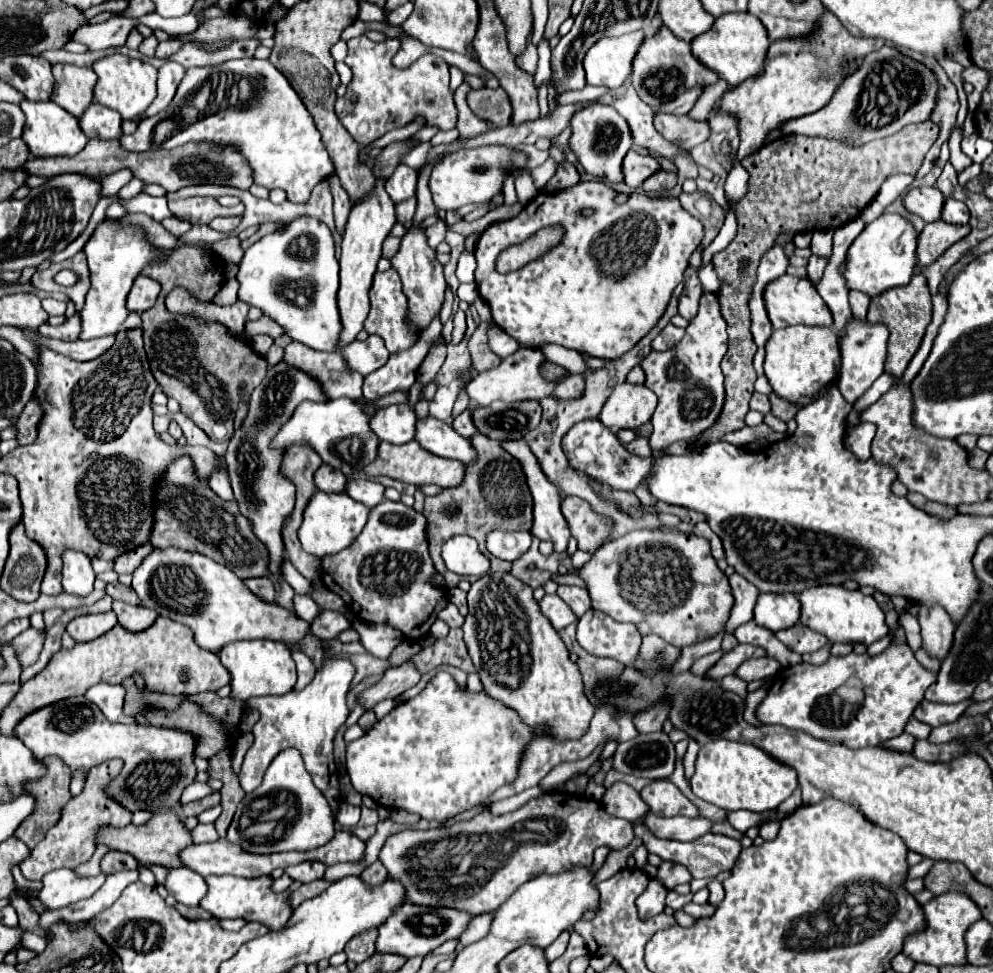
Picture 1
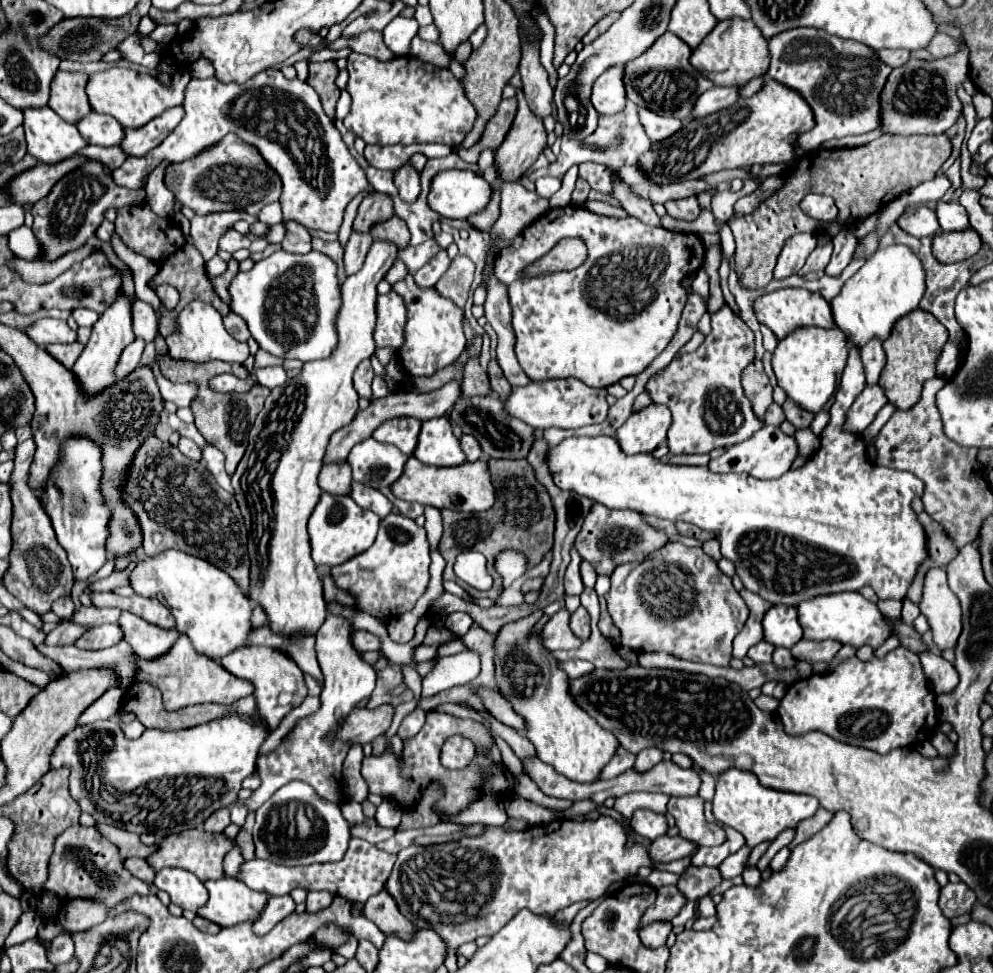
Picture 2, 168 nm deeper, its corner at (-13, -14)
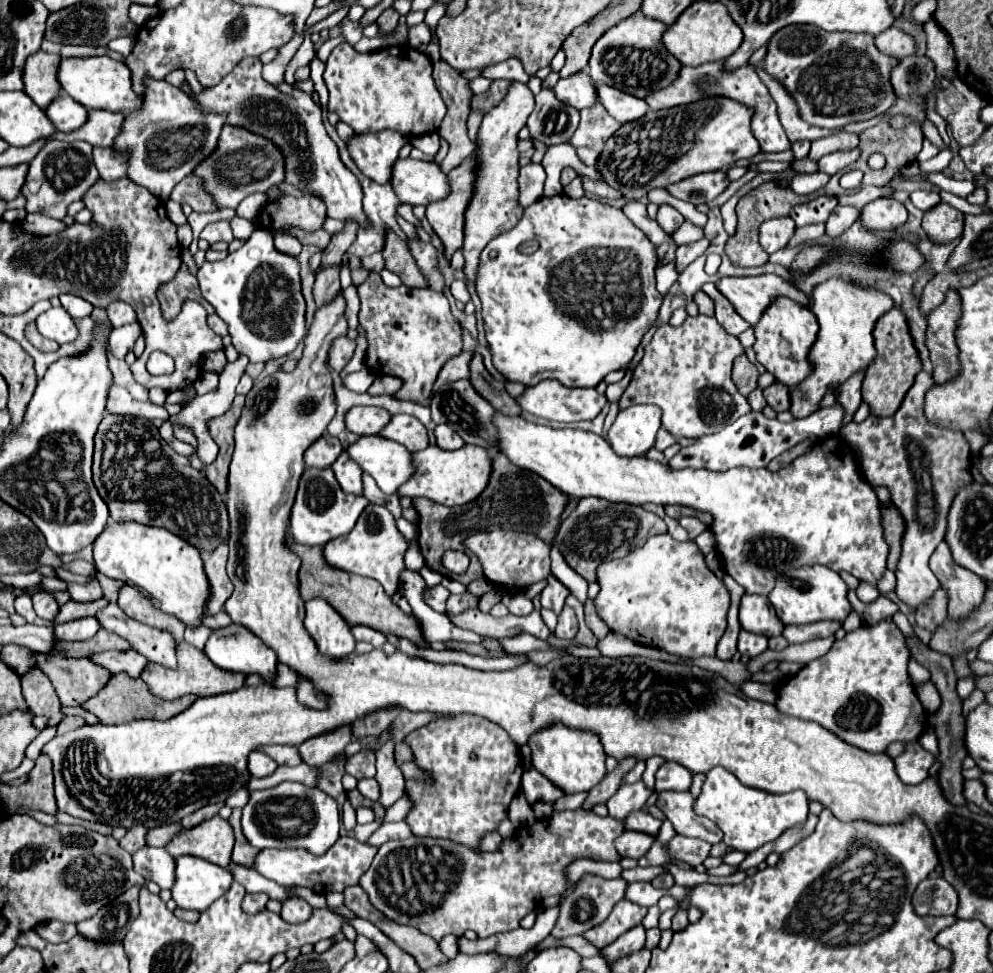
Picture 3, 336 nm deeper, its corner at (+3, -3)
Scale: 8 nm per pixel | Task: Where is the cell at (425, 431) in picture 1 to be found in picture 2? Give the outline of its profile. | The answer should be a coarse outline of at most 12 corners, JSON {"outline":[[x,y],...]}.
{"outline":[[446,416],[422,422],[414,456],[432,466],[466,462]]}

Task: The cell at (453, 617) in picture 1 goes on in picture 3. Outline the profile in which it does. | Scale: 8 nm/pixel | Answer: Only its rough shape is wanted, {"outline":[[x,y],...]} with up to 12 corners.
{"outline":[[442,585],[430,587],[424,601],[444,613],[450,591]]}

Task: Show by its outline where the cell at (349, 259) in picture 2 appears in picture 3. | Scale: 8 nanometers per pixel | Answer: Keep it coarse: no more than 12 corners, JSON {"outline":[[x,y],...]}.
{"outline":[[324,269],[314,283],[316,307],[340,293],[338,271]]}

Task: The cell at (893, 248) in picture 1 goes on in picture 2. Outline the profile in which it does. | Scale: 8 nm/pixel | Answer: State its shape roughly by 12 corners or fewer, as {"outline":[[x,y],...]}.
{"outline":[[904,244],[876,250],[830,302],[862,348],[918,308],[926,274]]}

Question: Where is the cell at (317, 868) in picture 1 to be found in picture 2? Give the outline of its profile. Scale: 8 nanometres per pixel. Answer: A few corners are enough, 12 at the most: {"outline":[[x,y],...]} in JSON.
{"outline":[[308,892],[306,910],[318,912],[332,902],[332,894]]}

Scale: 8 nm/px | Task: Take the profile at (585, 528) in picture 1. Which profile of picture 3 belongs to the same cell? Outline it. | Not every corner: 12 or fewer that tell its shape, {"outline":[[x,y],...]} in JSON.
{"outline":[[580,499],[556,547],[588,583],[666,523],[636,505]]}

